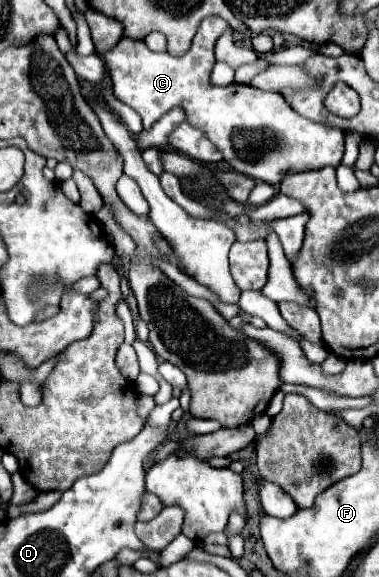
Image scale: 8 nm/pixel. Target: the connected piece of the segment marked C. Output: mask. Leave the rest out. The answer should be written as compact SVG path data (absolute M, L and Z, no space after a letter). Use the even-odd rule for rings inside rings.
M209 16L201 22L193 44L187 54L183 56L171 56L167 52L153 52L147 48L143 40L133 38L121 38L119 44L109 50L103 58L107 64L107 72L113 82L113 94L123 104L131 106L143 120L143 128L151 128L153 122L157 122L169 108L181 106L187 112L187 122L205 130L207 138L221 150L223 160L233 166L233 170L253 178L263 180L271 186L277 186L287 174L297 174L305 170L319 170L325 166L339 166L345 150L345 132L335 126L327 126L323 122L313 122L301 114L297 114L293 108L287 106L281 94L277 92L263 92L247 84L229 84L223 88L211 86L209 74L215 64L215 42L217 38L227 32L229 24L219 16Z

